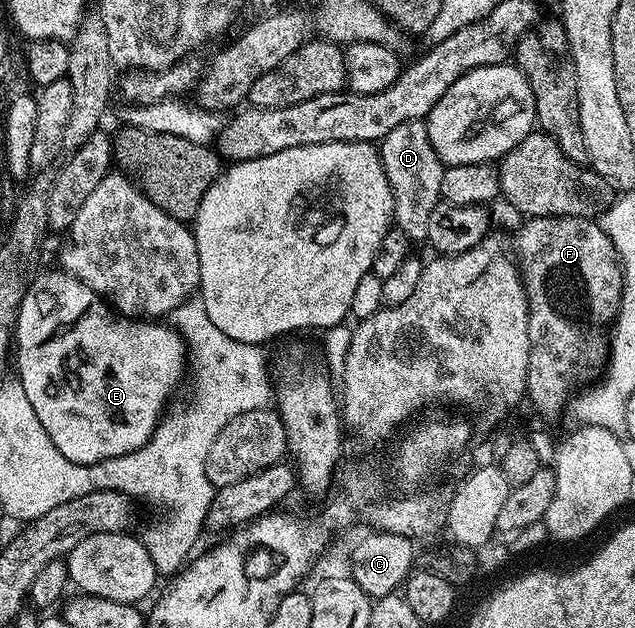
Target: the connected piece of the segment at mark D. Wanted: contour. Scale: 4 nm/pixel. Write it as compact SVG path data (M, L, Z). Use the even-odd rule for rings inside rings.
M422 119L405 121L405 125L389 129L377 150L383 172L389 181L389 189L393 189L393 219L398 230L403 231L414 242L426 240L429 217L435 206L441 202L441 177L445 170L444 163L437 157L429 141L426 122Z

